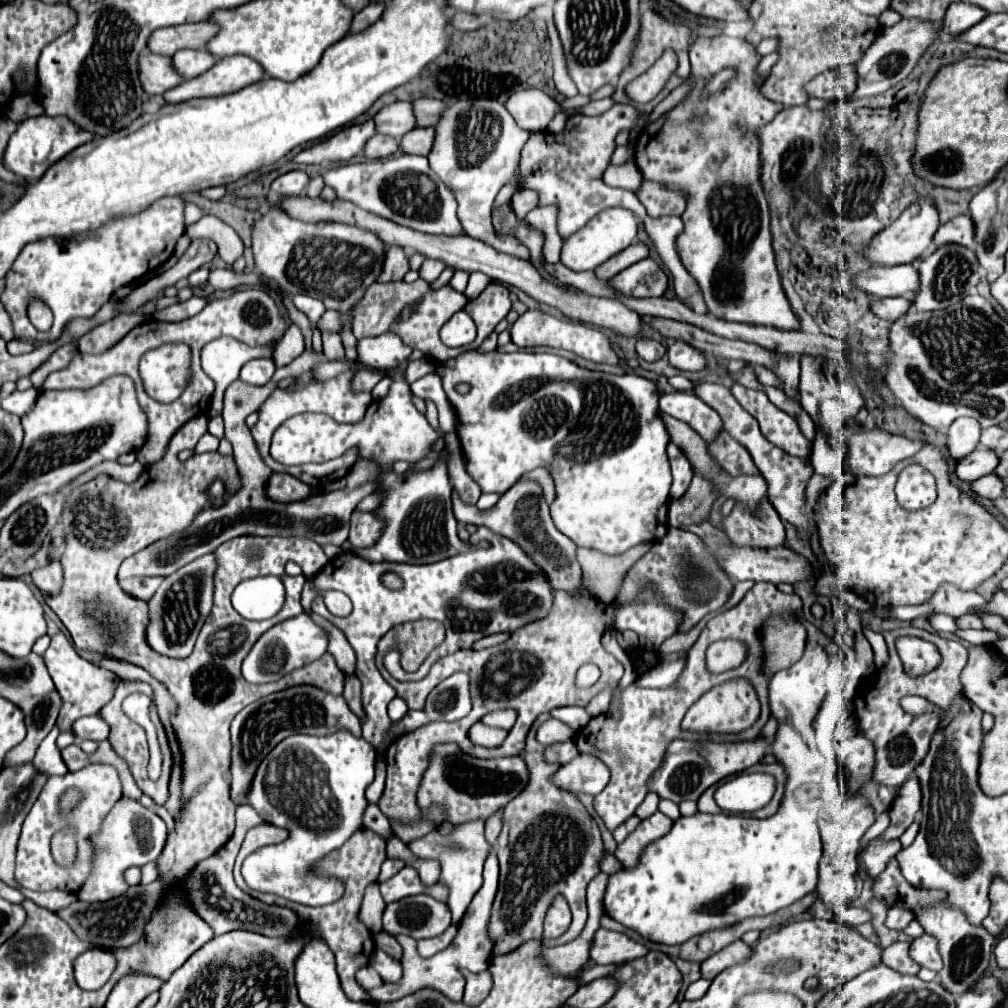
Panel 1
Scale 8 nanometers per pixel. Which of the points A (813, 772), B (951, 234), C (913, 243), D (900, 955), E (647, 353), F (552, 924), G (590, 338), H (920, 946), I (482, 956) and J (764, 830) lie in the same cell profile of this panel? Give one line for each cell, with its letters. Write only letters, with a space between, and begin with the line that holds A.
A J
B
C
D
E
F
G
H
I

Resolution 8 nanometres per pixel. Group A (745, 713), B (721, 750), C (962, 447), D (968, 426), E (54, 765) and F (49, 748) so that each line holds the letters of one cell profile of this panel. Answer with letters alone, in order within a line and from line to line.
A
B
C D
E F

